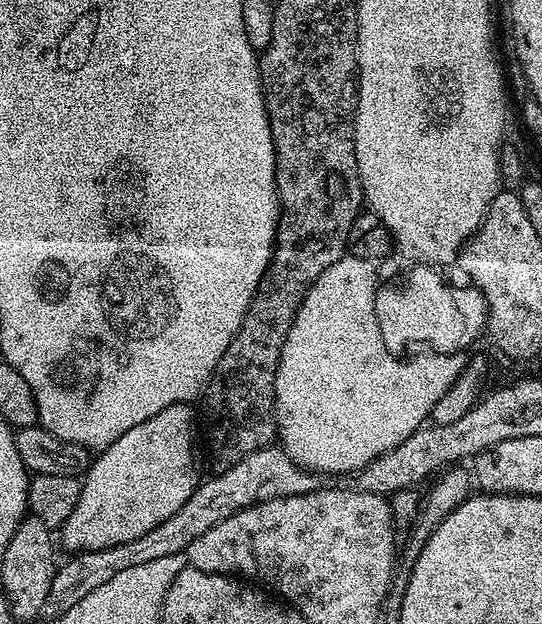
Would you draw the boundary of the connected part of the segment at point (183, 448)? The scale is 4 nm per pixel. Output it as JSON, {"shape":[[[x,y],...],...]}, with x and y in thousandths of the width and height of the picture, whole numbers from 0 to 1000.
{"shape":[[[323,646],[314,649],[314,655],[299,655],[299,662],[284,662],[284,668],[262,675],[262,681],[232,688],[218,707],[190,718],[179,728],[185,731],[168,737],[148,776],[144,809],[137,809],[137,822],[129,822],[118,843],[109,846],[107,870],[113,878],[118,875],[125,886],[146,886],[186,883],[232,873],[232,867],[255,867],[255,861],[277,854],[277,848],[292,848],[299,835],[321,829],[328,816],[343,809],[351,790],[365,777],[362,716],[354,712],[354,702],[362,697],[354,686],[354,655],[345,646]]]}

